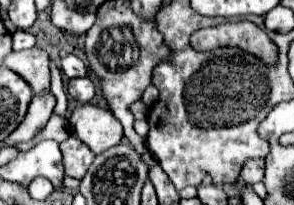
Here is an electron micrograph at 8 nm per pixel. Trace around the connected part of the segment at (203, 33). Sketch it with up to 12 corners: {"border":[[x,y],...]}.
{"border":[[233,21],[193,33],[199,51],[229,45],[277,59],[267,33],[251,21]]}

